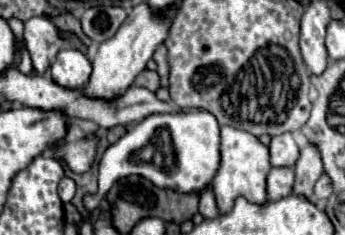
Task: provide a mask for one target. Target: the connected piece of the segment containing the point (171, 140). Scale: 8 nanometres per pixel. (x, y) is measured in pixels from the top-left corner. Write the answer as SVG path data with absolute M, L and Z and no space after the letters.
M182 110L172 114L150 114L138 124L132 124L128 132L110 144L98 165L98 192L86 195L84 204L88 211L99 205L112 184L130 174L144 176L158 188L170 188L174 192L194 192L208 186L220 164L220 126L216 118L206 110Z

